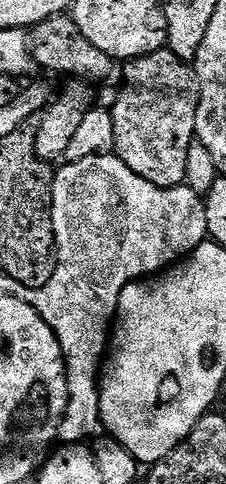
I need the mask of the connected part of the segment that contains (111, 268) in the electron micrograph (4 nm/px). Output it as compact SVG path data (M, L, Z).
M100 157L95 161L89 162L85 171L80 171L72 179L73 168L64 165L64 168L55 172L53 181L53 227L54 237L56 238L56 272L53 279L42 288L30 288L26 291L25 299L38 312L43 320L50 325L50 329L54 329L54 333L60 342L60 348L64 354L64 364L68 366L68 404L66 405L66 413L64 420L60 426L59 442L64 445L80 445L85 441L91 440L93 436L101 430L100 421L100 378L102 375L102 364L106 359L106 348L110 343L110 332L114 326L116 318L116 306L118 305L118 297L122 297L122 289L126 289L128 283L137 282L145 277L155 276L157 273L163 272L165 269L173 266L177 261L183 260L192 254L192 250L198 245L202 245L208 238L208 226L206 225L206 209L204 208L204 199L194 194L192 190L186 186L179 187L153 187L150 183L145 183L143 179L139 179L133 171L126 166L118 157L112 159L104 159L108 157Z

